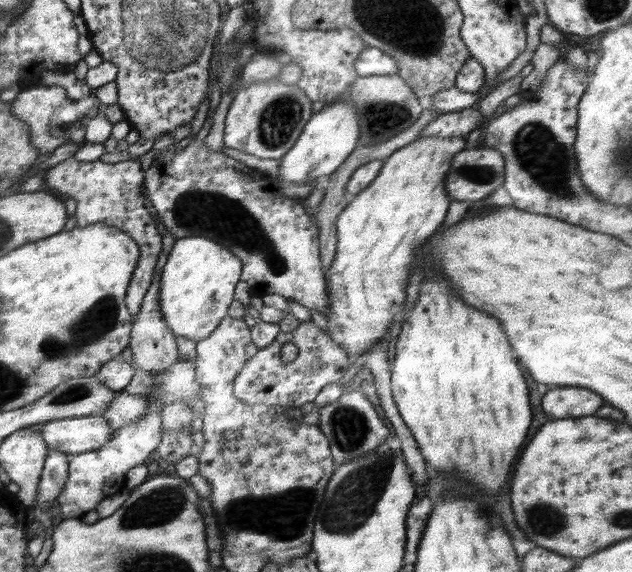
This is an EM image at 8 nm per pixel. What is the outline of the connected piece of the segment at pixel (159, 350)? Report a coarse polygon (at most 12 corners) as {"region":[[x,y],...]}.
{"region":[[161,273],[130,332],[132,363],[162,375],[180,358],[162,318]]}

